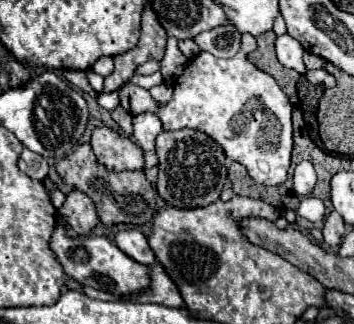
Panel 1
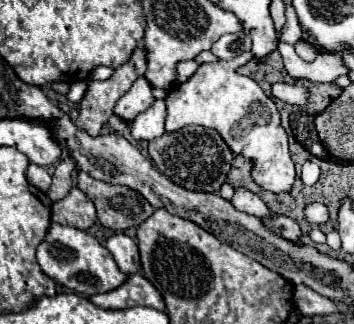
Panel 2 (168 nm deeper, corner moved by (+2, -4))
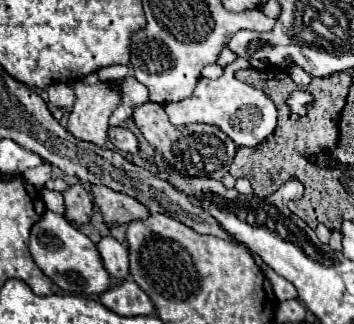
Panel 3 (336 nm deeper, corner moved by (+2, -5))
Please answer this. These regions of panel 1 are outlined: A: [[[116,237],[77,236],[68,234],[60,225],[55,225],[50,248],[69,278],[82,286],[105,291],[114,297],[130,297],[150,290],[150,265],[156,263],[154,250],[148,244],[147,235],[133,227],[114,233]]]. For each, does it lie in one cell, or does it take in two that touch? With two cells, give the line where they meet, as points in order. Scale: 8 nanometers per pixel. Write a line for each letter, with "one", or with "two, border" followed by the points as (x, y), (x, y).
A: two, border (112, 237), (112, 241), (120, 249), (131, 258), (148, 267)

